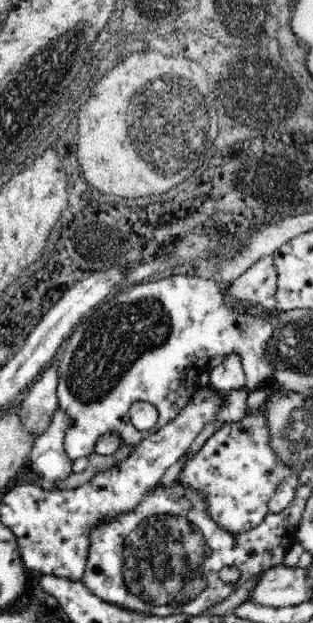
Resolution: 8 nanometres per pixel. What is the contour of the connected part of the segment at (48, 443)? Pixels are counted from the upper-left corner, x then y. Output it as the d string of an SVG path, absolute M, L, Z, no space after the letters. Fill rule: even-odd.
M55 410L49 430L41 438L35 438L35 444L27 458L29 468L41 480L47 480L51 486L57 480L67 480L69 476L75 474L73 472L75 460L71 460L65 452L65 432L69 426L71 418L65 412Z

